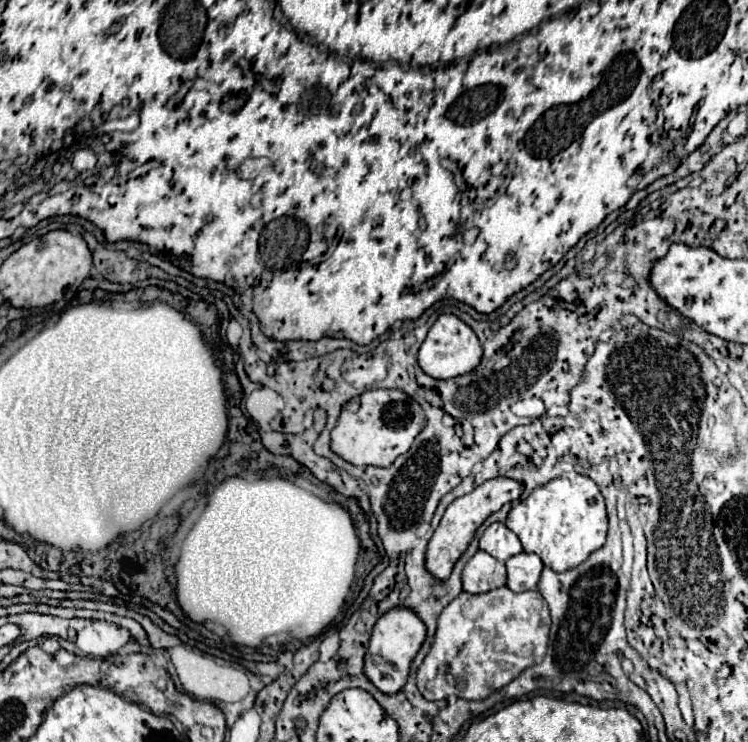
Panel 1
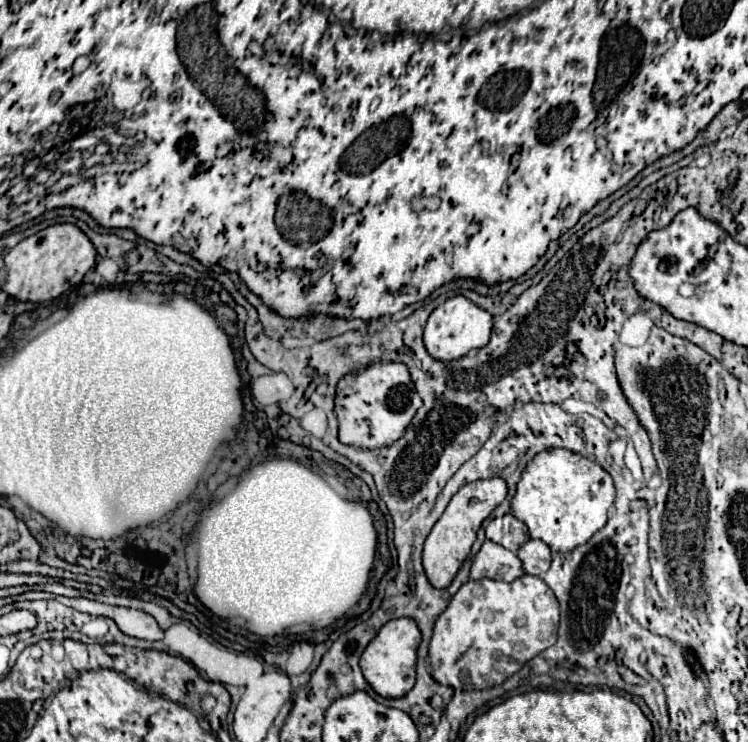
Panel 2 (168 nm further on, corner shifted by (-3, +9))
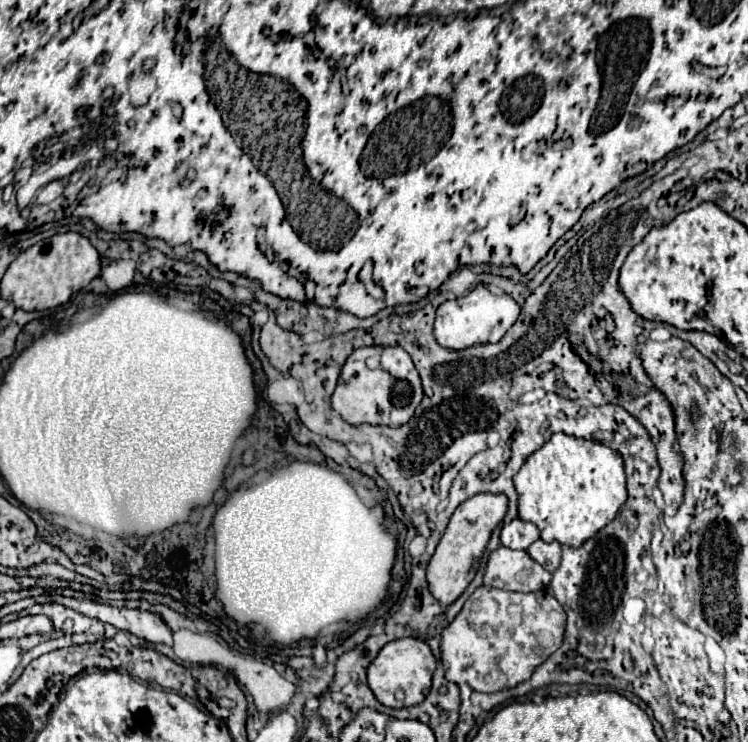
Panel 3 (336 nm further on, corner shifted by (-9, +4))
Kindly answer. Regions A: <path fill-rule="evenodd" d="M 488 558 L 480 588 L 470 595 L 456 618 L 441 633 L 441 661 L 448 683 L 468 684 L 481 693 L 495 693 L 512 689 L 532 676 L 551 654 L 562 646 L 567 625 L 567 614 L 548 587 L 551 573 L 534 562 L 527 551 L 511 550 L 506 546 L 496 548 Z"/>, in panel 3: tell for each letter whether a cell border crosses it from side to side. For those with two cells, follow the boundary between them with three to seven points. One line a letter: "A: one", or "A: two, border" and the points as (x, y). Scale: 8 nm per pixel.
A: two, border (483, 585), (525, 592), (547, 588)

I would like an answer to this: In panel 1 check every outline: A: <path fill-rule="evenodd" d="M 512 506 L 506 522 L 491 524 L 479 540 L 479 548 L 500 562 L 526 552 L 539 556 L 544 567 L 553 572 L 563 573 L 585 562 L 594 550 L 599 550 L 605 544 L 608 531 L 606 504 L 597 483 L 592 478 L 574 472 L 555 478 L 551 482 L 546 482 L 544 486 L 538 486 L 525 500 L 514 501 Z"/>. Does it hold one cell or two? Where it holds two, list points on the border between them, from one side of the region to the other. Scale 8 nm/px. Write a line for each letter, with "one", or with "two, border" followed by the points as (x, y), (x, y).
A: two, border (504, 524), (514, 533), (523, 551)

